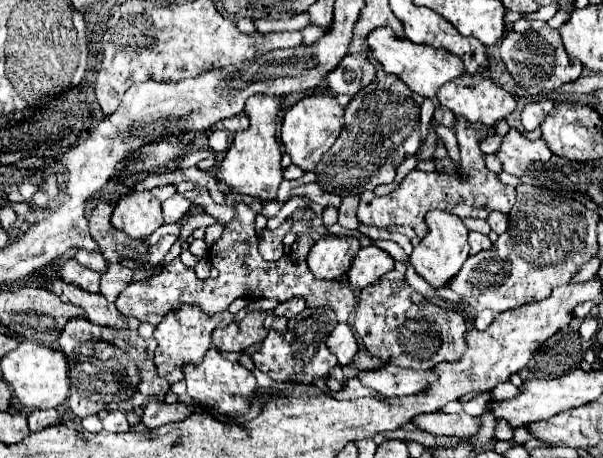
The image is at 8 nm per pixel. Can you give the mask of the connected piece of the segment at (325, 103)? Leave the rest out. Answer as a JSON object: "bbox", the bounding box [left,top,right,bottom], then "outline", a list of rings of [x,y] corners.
{"bbox":[280,96,344,172],"outline":[[[308,96],[300,102],[296,102],[282,120],[282,134],[280,140],[284,144],[286,154],[292,158],[292,164],[300,166],[304,172],[316,170],[322,156],[332,148],[336,138],[342,132],[342,120],[344,120],[344,108],[338,104],[334,96]]]}

